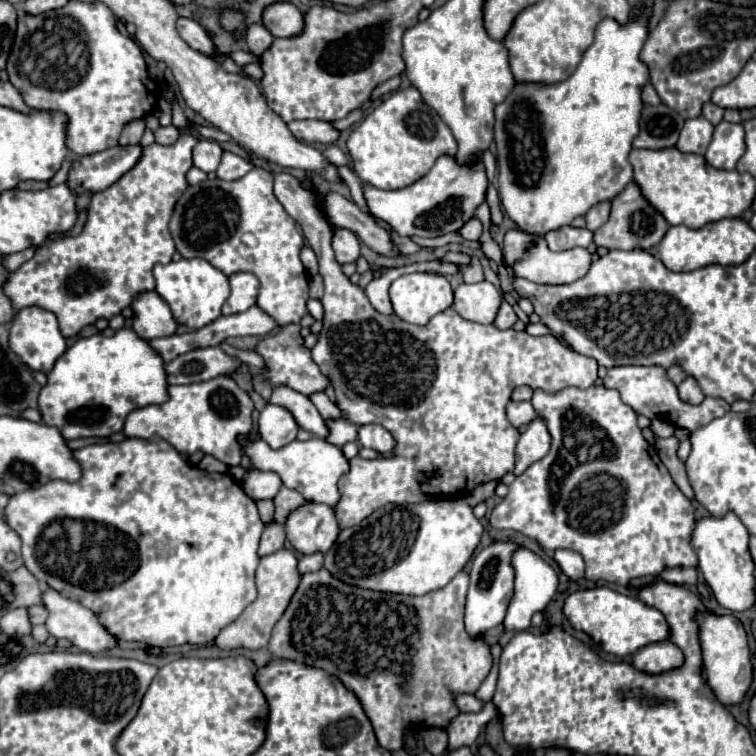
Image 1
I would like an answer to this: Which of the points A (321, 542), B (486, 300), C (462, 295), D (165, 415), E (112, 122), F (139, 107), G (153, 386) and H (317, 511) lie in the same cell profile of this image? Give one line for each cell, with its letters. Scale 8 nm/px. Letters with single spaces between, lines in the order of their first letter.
A H
B C
D
E F
G

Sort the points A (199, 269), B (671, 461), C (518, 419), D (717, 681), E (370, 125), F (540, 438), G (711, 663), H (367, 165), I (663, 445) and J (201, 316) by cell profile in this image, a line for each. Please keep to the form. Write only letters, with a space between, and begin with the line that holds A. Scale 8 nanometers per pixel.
A J
B I
C
D G
E H
F

